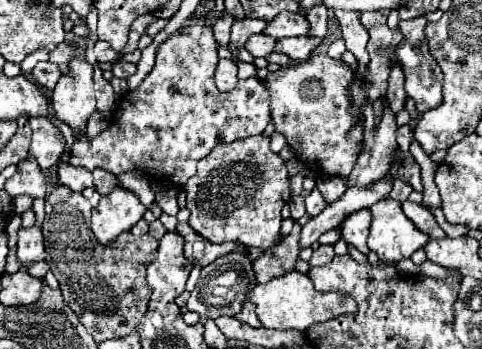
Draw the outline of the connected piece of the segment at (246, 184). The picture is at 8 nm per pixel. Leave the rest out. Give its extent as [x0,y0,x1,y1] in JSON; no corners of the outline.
[186,136,290,250]

